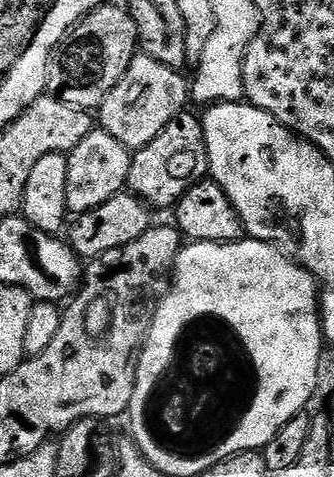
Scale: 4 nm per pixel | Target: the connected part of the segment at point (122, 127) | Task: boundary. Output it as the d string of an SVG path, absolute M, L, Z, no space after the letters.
M136 55L133 63L129 63L129 71L125 71L125 75L121 75L121 83L117 83L117 87L113 87L113 91L109 91L109 95L105 95L105 99L99 104L98 128L113 135L113 139L118 139L126 149L132 151L153 143L153 139L157 139L157 135L161 135L161 131L165 131L165 127L169 127L169 123L173 123L176 115L188 108L189 81L183 76L184 74L180 70L165 67L165 63L157 63L157 59L146 55Z

